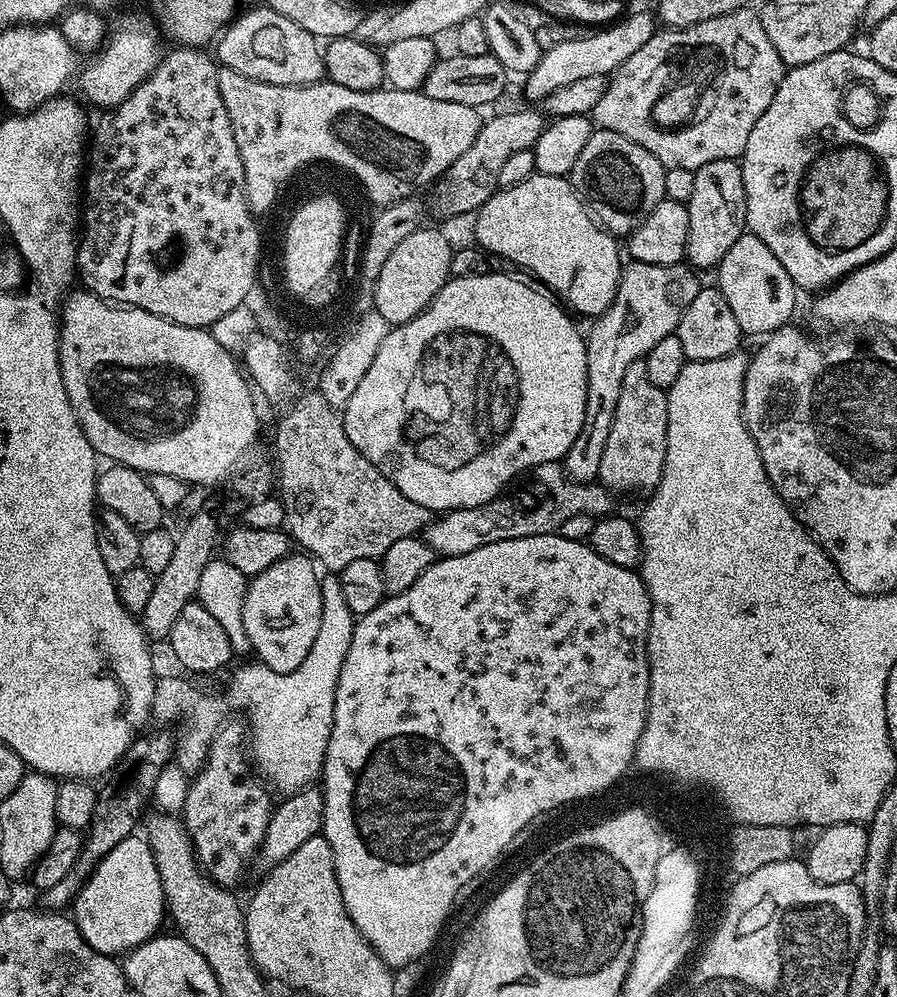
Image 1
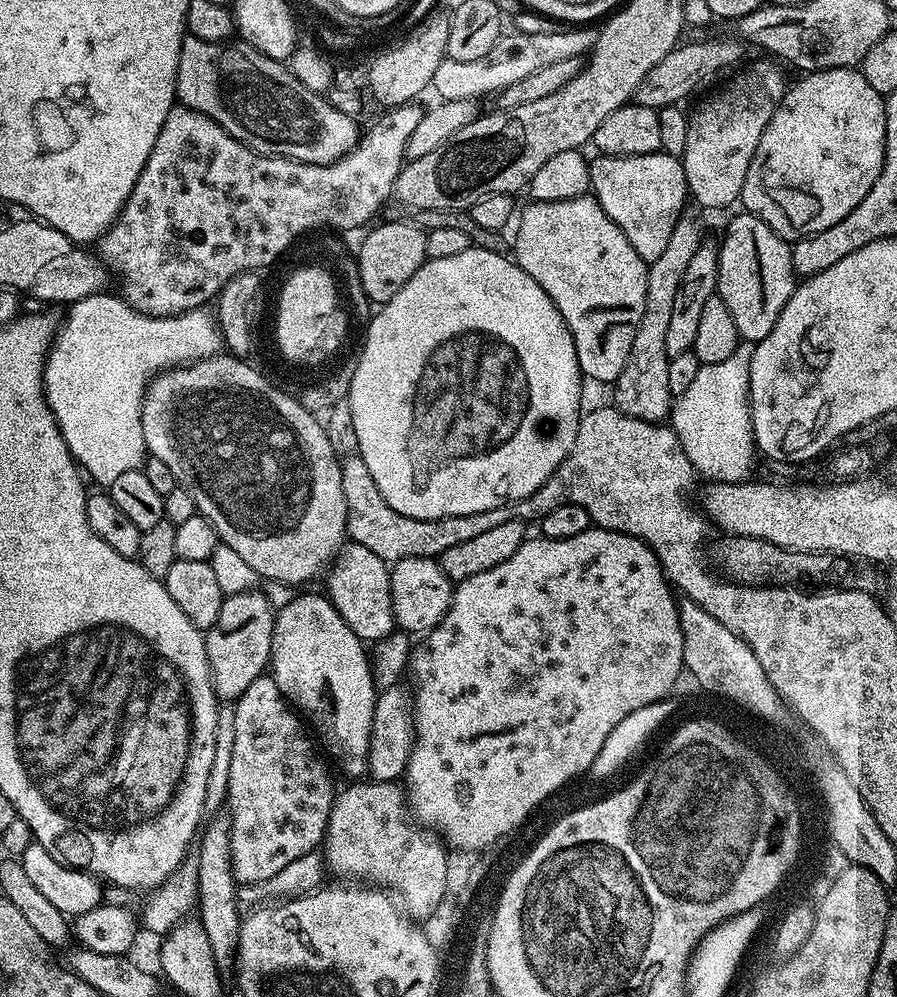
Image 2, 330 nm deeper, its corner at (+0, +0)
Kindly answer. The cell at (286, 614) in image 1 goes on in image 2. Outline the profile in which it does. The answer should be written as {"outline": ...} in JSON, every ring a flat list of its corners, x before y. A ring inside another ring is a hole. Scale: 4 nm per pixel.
{"outline":[[324,594,296,596,281,612,279,609,275,613,275,618,270,675,276,681,278,690,289,705,295,706,305,717,312,716,314,723,321,724,336,739,341,754,345,756,344,768,350,775,365,775,378,695,376,680,372,677,374,669,370,663,370,652,365,641,358,639,354,630,342,622,338,610]]}

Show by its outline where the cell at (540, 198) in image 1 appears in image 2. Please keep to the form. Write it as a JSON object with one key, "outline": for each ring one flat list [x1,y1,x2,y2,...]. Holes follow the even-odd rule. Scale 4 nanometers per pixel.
{"outline":[[591,194,575,196,569,200,559,200,558,202,542,203,537,201,529,203,529,205,529,208,521,214,520,225,516,228,514,259,522,270,526,270,526,274,530,274,530,278,534,278,534,282,538,282,538,286,542,286,542,290,546,290,546,294,552,299,554,306,558,306,558,314,562,314,566,326,574,338,574,350,578,354,578,366,581,373,587,379,589,376,590,379,597,380,600,384,611,385,622,374,622,370,626,366,626,358,630,358,630,346,634,346,634,334,642,322,642,310,646,310,648,264,642,258,638,258,638,250,634,250,634,246,630,246,626,234,622,234,622,230,610,219,606,210,602,210,602,206,597,202,596,197]]}

